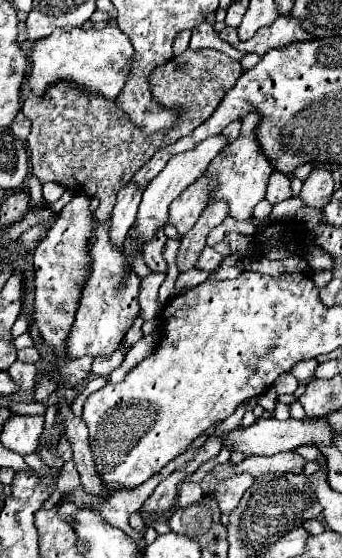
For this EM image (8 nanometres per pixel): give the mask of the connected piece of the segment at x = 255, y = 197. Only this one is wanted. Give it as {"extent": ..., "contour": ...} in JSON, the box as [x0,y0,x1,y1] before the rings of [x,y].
{"extent":[207,113,275,219],"contour":[[[249,113],[241,123],[241,135],[229,143],[219,155],[217,159],[211,161],[211,165],[207,167],[207,175],[215,177],[219,181],[219,187],[213,195],[211,201],[217,201],[221,197],[225,197],[225,201],[229,201],[229,213],[233,219],[249,219],[253,215],[253,207],[265,199],[265,189],[267,189],[267,181],[269,181],[269,173],[275,171],[275,167],[271,165],[271,161],[265,157],[265,153],[261,151],[261,145],[255,137],[255,129],[261,121],[259,113]]]}

